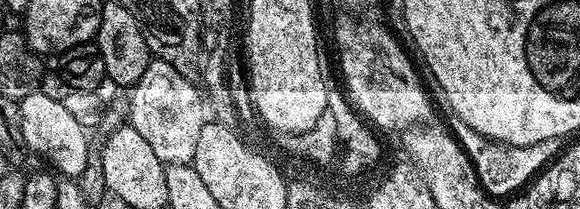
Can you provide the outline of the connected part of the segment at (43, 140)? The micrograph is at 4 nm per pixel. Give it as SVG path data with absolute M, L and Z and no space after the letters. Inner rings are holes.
M37 91L26 95L19 102L25 150L32 152L33 149L42 160L49 161L53 165L51 168L61 178L80 178L90 160L90 154L88 154L89 130L84 129L82 123L74 120L70 111L66 111L64 102L58 99L50 99Z

